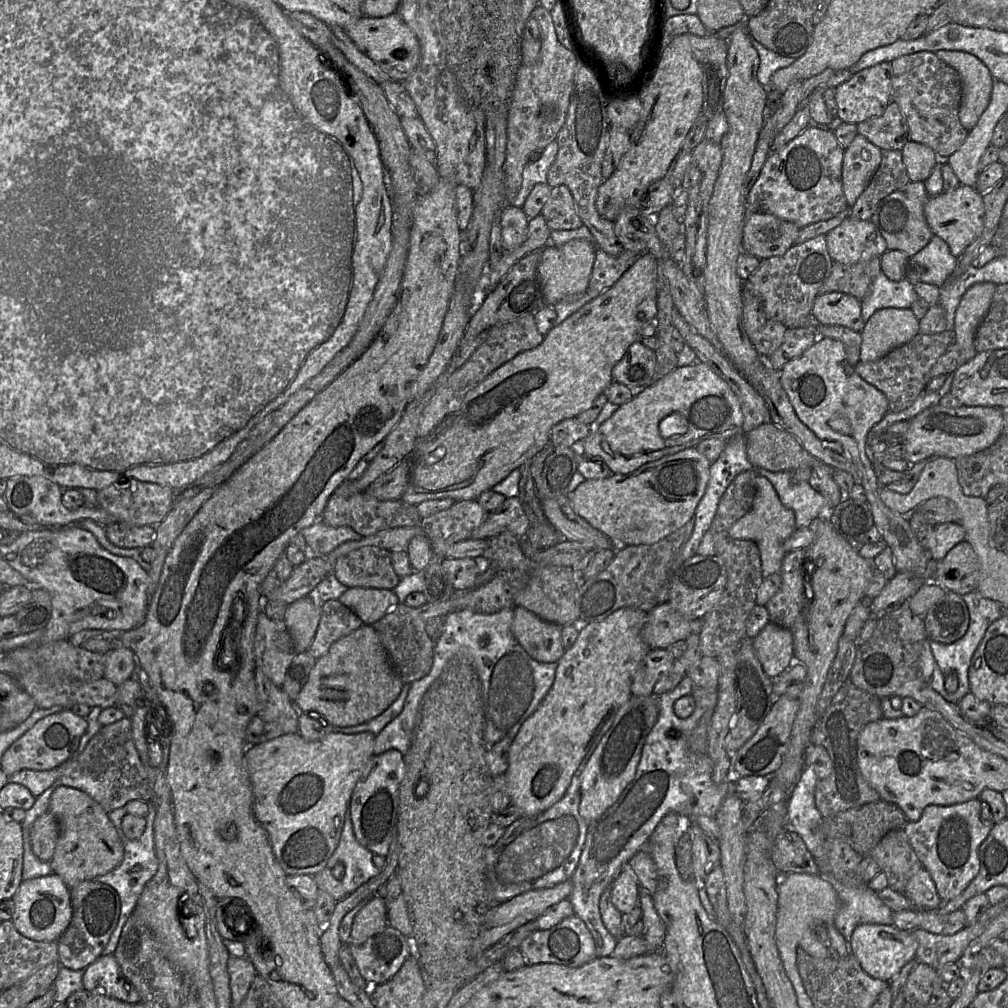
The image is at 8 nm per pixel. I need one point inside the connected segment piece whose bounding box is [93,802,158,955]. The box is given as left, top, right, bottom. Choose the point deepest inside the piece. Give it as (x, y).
(139, 864)

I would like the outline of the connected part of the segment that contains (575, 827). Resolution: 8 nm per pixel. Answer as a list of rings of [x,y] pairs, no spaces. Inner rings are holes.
[[[585,757],[563,797],[537,816],[521,816],[505,828],[503,836],[484,850],[488,884],[496,903],[504,903],[530,890],[550,888],[571,879],[586,840],[589,823],[579,813],[580,776]]]

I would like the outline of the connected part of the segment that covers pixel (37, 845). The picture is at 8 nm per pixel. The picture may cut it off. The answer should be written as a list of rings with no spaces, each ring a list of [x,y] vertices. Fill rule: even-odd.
[[[49,810],[37,817],[30,831],[30,844],[35,856],[42,861],[49,861],[58,835],[58,821]]]

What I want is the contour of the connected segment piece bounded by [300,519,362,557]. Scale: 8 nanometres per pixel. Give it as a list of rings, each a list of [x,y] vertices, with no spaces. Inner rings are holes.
[[[320,519],[302,529],[300,533],[306,540],[309,554],[324,557],[342,543],[357,541],[362,538],[351,527],[329,526]]]

